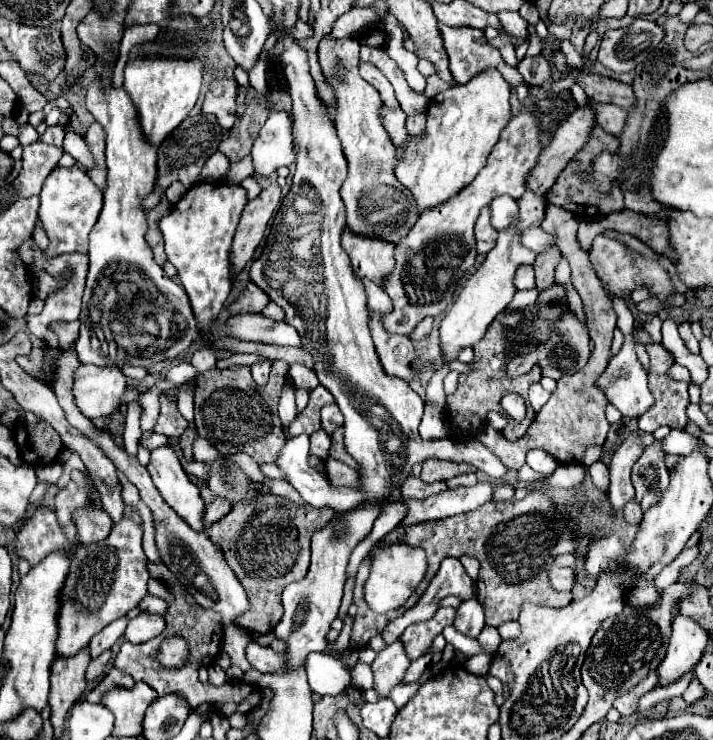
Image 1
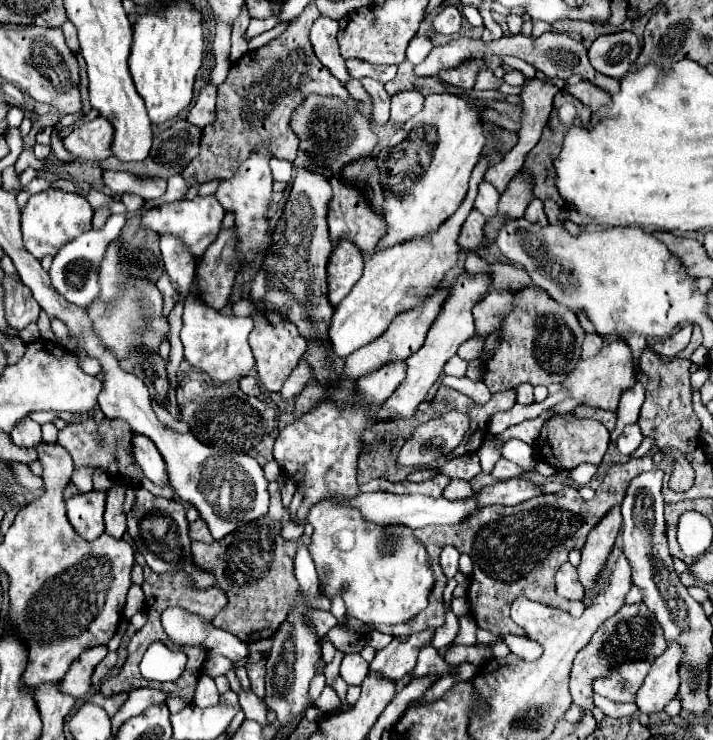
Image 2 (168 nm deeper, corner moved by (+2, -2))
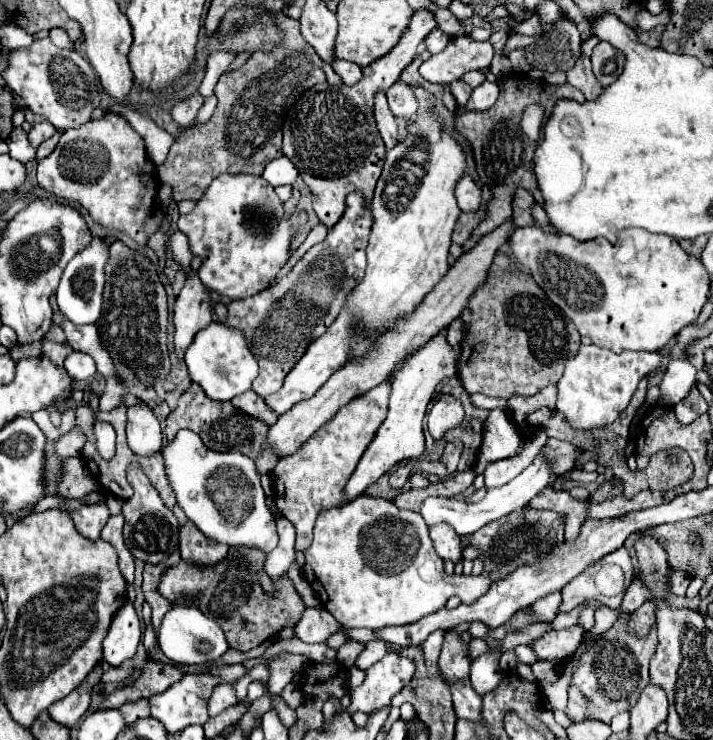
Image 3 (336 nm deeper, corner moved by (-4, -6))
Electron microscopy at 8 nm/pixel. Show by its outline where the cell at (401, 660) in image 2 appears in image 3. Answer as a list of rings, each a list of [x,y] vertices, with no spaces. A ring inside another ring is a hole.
[[[388,651],[378,663],[368,667],[366,679],[360,687],[350,689],[350,705],[348,713],[362,711],[372,715],[386,705],[390,705],[392,697],[410,681],[414,675],[414,663],[394,651]]]

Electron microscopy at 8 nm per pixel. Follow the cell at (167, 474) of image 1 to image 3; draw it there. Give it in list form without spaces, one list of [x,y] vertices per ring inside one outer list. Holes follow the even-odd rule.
[[[140,401],[128,407],[128,445],[138,455],[154,455],[162,449],[162,429],[154,411]]]

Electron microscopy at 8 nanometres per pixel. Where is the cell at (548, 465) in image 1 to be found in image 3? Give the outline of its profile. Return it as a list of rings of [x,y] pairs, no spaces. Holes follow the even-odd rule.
[[[490,409],[490,415],[484,423],[482,445],[478,451],[478,463],[474,467],[476,473],[482,473],[490,461],[508,459],[522,451],[524,437],[518,433],[516,425],[510,421],[506,411]]]

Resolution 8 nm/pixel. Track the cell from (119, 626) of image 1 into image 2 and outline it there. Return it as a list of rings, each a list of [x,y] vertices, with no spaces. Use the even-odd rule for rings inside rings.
[[[96,645],[86,649],[76,661],[74,665],[68,669],[66,677],[62,679],[62,689],[64,693],[82,699],[88,691],[90,691],[90,677],[94,673],[94,667],[106,657],[108,647],[106,645]]]

